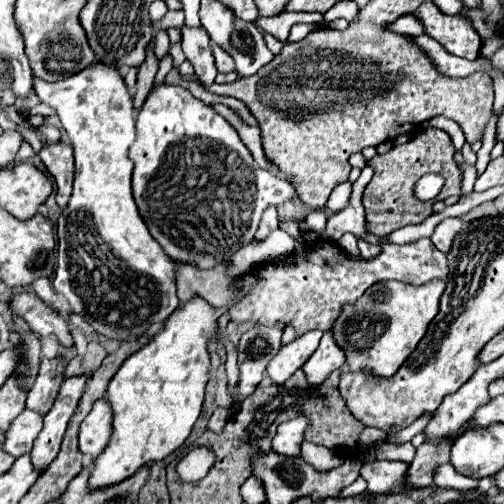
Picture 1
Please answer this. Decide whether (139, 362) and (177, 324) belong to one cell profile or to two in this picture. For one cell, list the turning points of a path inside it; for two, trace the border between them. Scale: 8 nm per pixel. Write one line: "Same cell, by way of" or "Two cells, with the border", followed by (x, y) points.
Same cell, by way of (144, 363), (179, 344)

